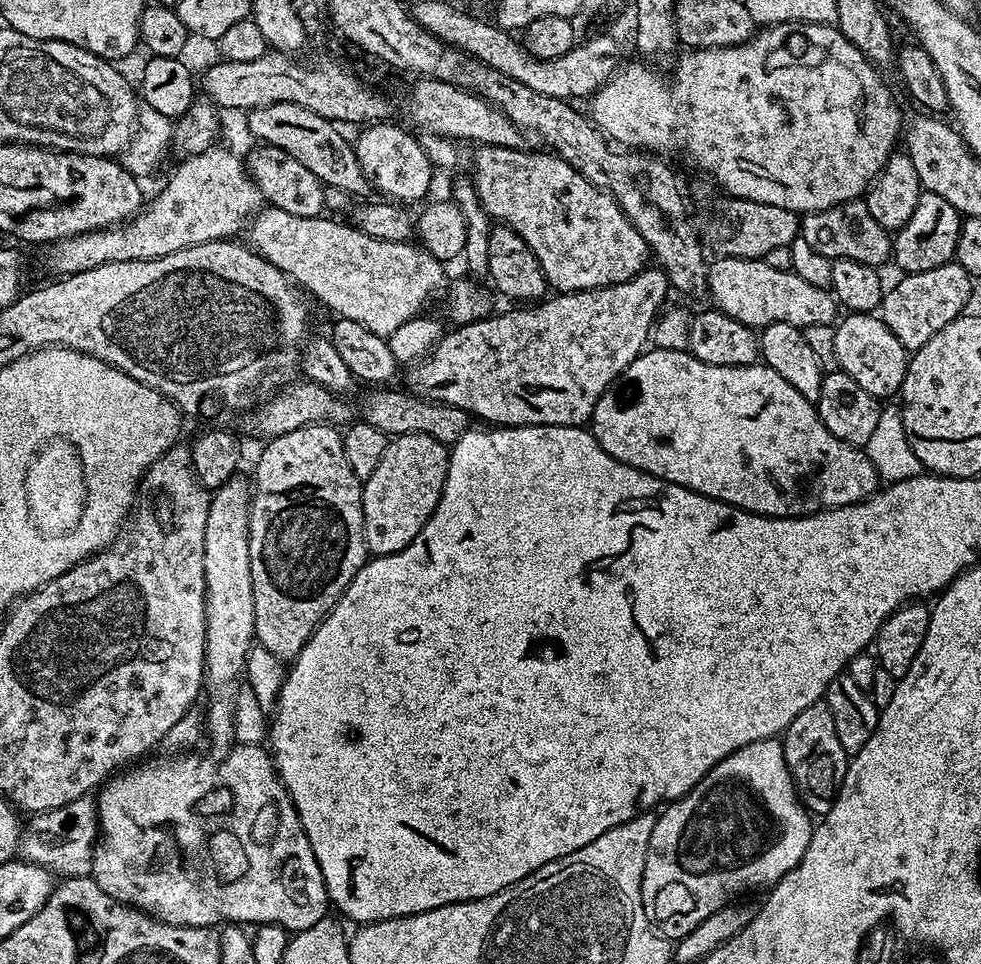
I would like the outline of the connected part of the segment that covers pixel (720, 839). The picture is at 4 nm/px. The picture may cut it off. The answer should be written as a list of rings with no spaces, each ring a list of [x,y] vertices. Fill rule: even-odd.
[[[779,739],[750,742],[742,750],[734,750],[734,754],[714,765],[698,786],[681,800],[671,801],[657,815],[642,874],[642,902],[649,921],[661,936],[675,942],[690,934],[698,922],[710,918],[714,910],[739,897],[736,896],[739,892],[775,886],[787,872],[799,866],[806,846],[810,846],[813,827],[813,817],[792,779],[784,745]]]

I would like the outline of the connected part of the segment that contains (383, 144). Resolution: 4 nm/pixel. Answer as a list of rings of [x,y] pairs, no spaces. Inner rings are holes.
[[[376,122],[365,127],[360,137],[354,140],[358,162],[373,189],[385,192],[392,202],[420,200],[432,188],[432,164],[430,152],[423,148],[404,128],[393,122]]]

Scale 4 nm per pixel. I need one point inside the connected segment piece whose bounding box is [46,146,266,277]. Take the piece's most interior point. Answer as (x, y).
(210, 195)

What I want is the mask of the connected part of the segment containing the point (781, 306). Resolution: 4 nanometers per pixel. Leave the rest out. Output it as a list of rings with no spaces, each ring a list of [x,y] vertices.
[[[737,256],[713,259],[708,266],[707,295],[712,296],[719,311],[753,330],[762,330],[774,322],[790,322],[790,326],[803,330],[832,324],[837,319],[838,301],[829,289],[810,286],[806,278],[798,278],[794,271],[774,270],[765,259],[743,260]]]

